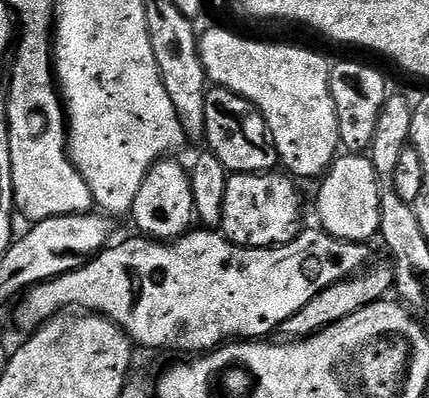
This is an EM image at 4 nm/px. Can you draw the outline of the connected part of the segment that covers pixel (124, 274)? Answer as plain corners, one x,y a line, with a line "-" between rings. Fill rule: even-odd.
213,228
197,229
190,229
182,238
172,240
154,240
148,236
129,238
118,246
113,244
101,250
96,257
76,270
30,287
20,299
18,324
29,330
25,332
33,332
58,314
70,308
80,308
85,312
104,314
125,331
138,347
161,350
171,345
189,326
190,348
201,350
197,352
209,352
226,340
268,339
272,330
273,333
280,331
283,320
291,320
291,316
295,316
303,304
315,300
319,292
331,288
337,282
344,282
346,278
360,275
370,265
370,247
366,243
348,242
320,228
302,229
289,242
268,248
250,248
238,244

